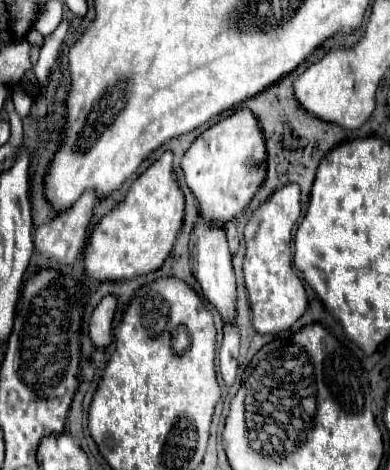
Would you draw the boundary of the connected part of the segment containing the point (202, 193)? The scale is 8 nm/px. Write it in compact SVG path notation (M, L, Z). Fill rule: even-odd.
M249 110L235 112L229 118L223 118L213 128L205 130L185 152L181 160L181 168L185 172L187 186L193 190L201 214L217 224L225 224L237 218L253 194L257 192L259 184L265 178L265 140L261 126Z

